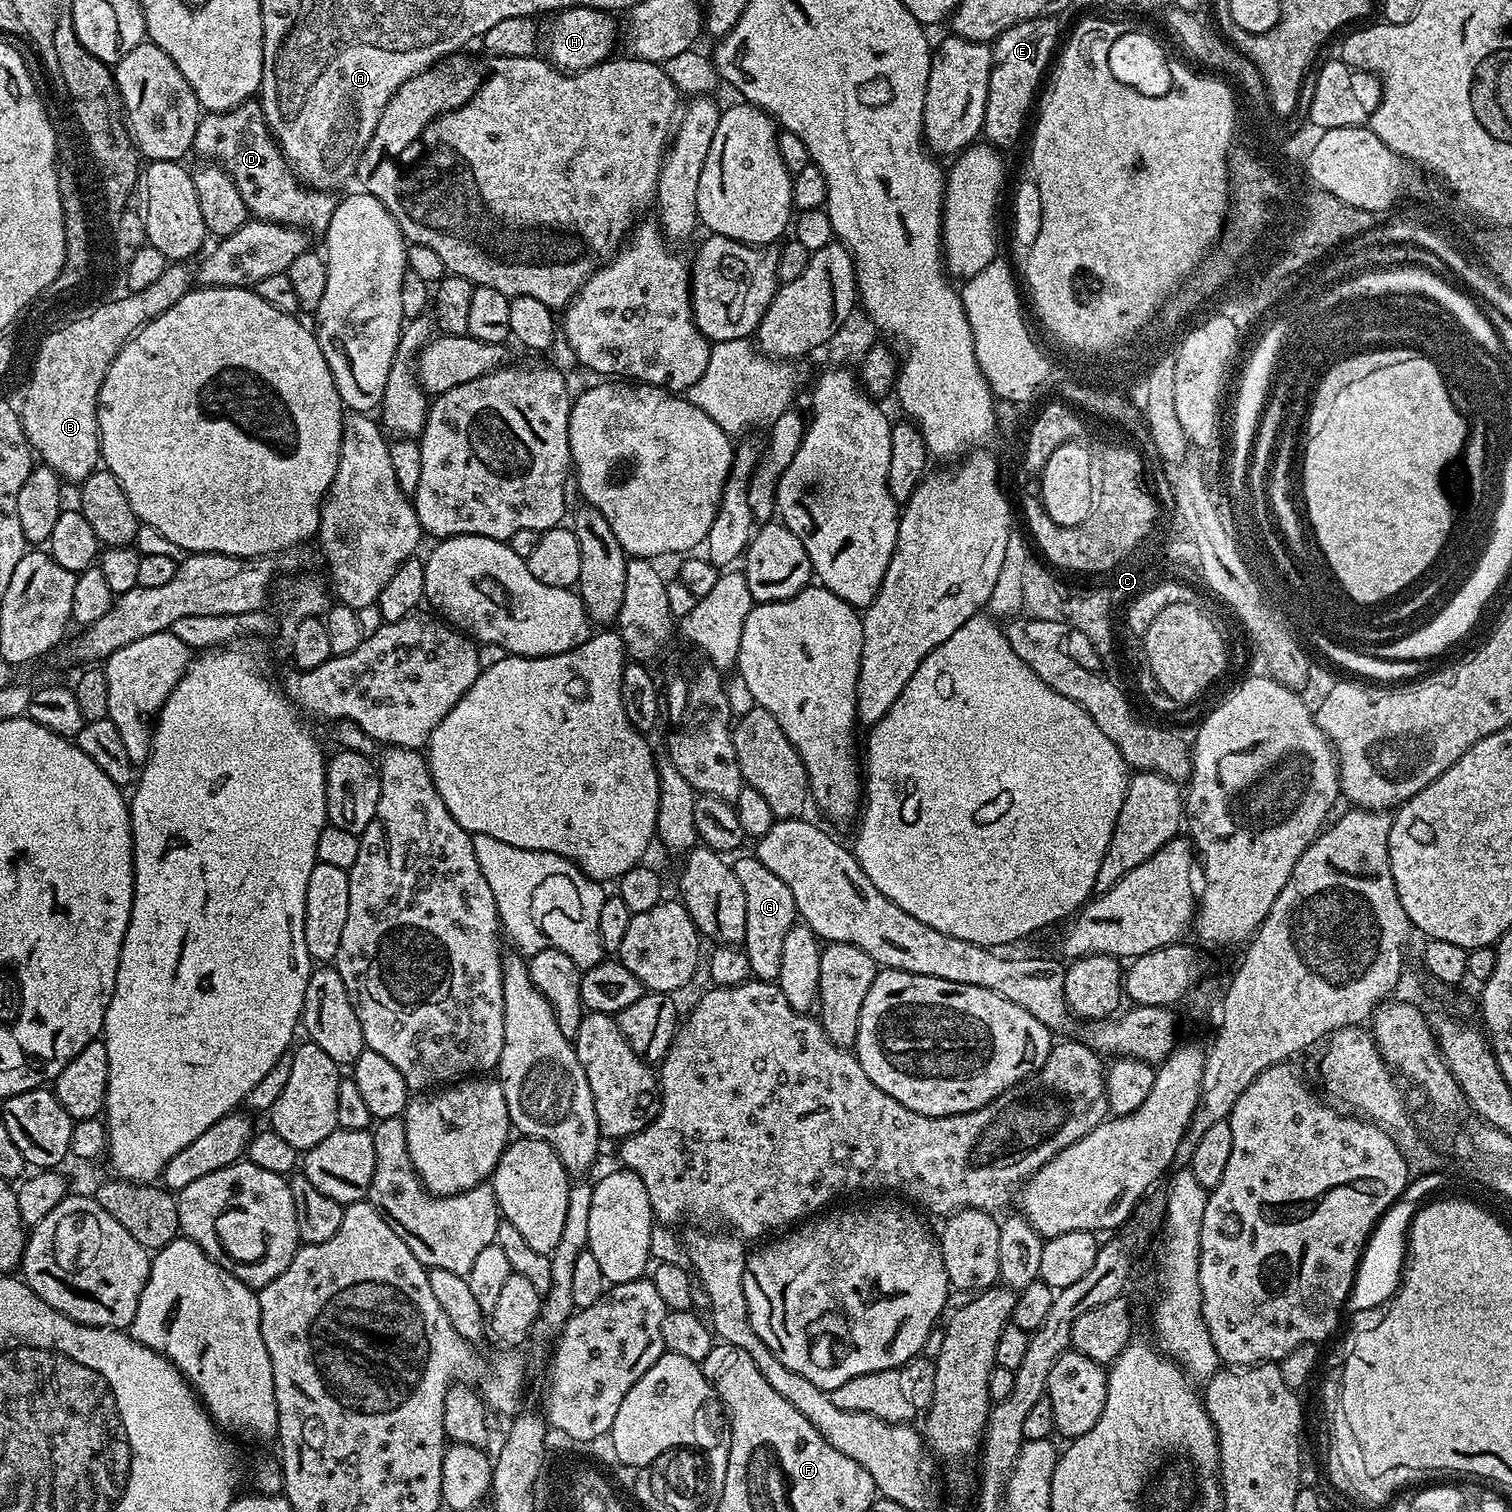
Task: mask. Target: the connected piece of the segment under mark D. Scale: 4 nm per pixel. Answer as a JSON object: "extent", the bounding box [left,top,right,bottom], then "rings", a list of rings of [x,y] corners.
{"extent":[192,102,337,234],"rings":[[[245,102],[225,112],[201,115],[192,152],[205,161],[219,164],[226,174],[230,174],[234,186],[238,186],[238,194],[242,194],[242,202],[246,202],[255,219],[286,224],[308,234],[327,232],[330,218],[334,218],[337,197],[332,197],[335,195],[331,191],[309,190],[293,175],[276,137],[268,130],[259,103]]]}

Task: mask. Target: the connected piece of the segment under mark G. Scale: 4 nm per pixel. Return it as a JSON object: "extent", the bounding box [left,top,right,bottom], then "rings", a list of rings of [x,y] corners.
{"extent":[734,855,798,981],"rings":[[[755,855],[742,857],[735,861],[734,867],[738,882],[742,882],[742,894],[746,894],[746,934],[742,947],[746,958],[750,958],[750,970],[757,980],[779,981],[782,942],[786,942],[786,934],[790,934],[792,925],[798,920],[794,894],[790,894],[790,886],[771,870],[766,870]]]}

